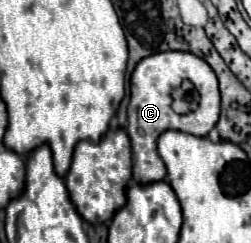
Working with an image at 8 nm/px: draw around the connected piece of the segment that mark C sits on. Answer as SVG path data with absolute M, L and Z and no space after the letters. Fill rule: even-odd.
M167 51L167 53L149 55L141 63L137 63L137 67L131 75L131 101L127 107L127 115L129 115L127 135L129 135L131 147L133 147L133 181L141 183L141 185L153 183L153 181L163 181L167 171L165 171L163 159L157 153L159 135L167 129L179 129L183 133L205 137L219 121L217 77L215 77L213 69L193 53ZM183 79L189 79L195 85L195 89L199 91L199 107L195 109L195 113L177 115L171 109L171 103L173 103L171 91L177 89L183 83Z

